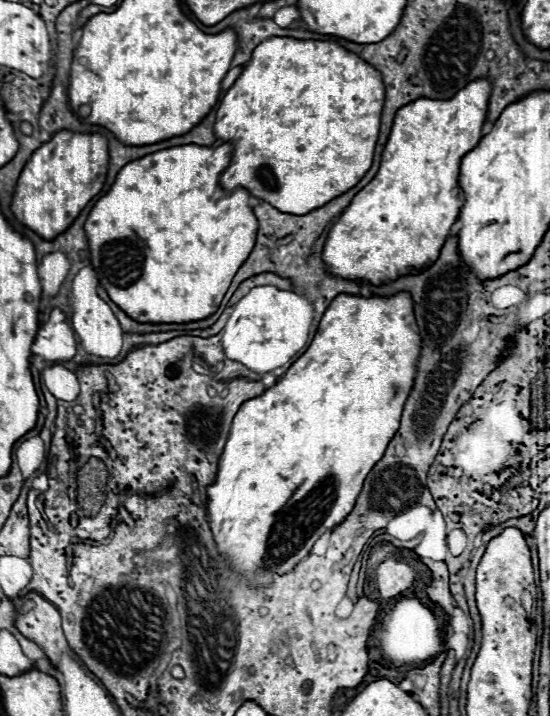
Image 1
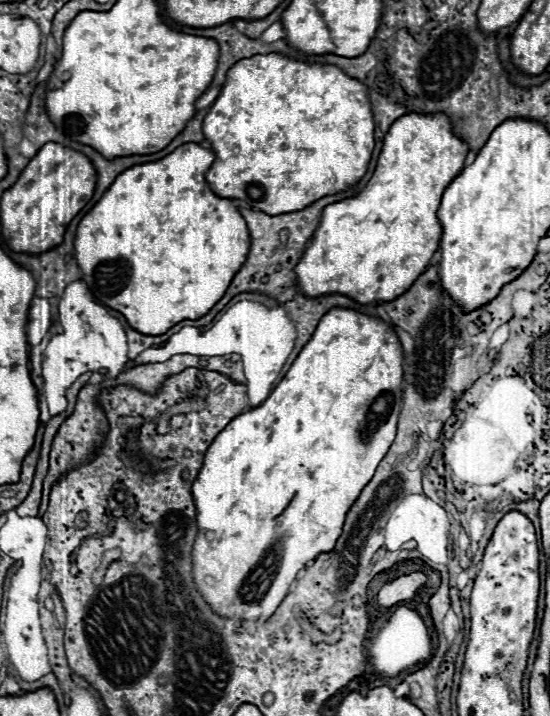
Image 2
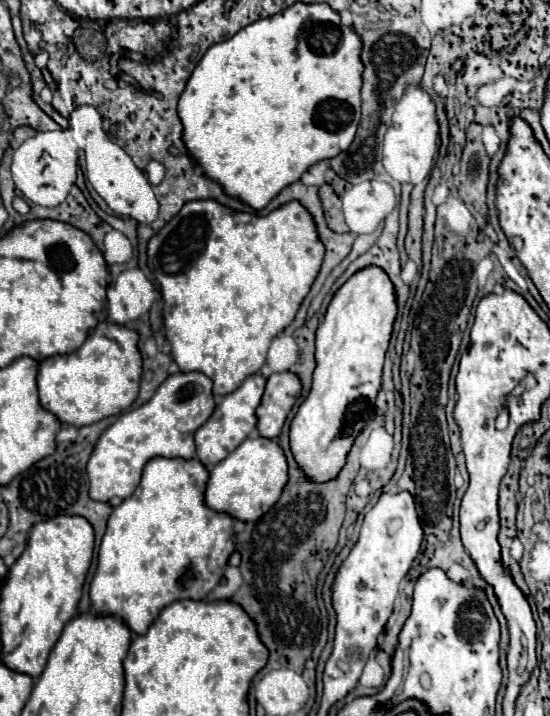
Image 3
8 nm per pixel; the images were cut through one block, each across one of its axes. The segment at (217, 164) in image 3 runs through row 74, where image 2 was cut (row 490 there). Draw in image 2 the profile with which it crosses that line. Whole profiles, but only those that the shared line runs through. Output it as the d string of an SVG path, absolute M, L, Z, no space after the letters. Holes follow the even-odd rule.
M332 308L318 324L312 340L300 350L298 358L286 372L286 376L280 380L280 384L270 392L270 396L256 408L236 416L208 446L204 466L198 472L194 484L192 484L192 498L196 504L196 540L192 546L192 578L196 584L196 590L206 598L206 604L222 618L230 620L248 620L248 622L264 622L274 614L278 604L286 598L290 584L296 580L296 574L306 568L310 560L316 560L318 554L330 552L342 532L342 524L346 518L346 512L350 506L358 500L362 488L370 482L374 476L380 460L388 452L394 436L396 436L396 426L398 426L398 414L400 414L400 384L402 384L402 348L398 342L398 336L394 328L390 328L386 322L378 318L364 316L356 310L346 310L346 308ZM310 496L310 506L294 506L296 498L304 504L308 504Z

